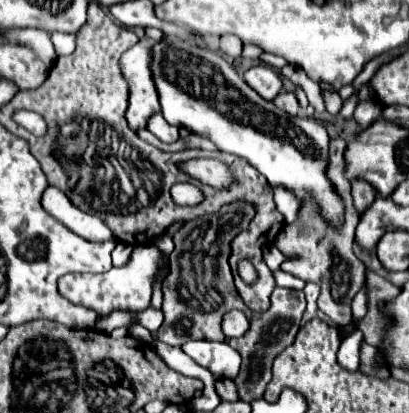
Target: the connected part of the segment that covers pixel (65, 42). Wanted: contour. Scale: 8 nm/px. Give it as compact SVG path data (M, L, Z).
M54 32L51 40L58 56L69 55L74 52L76 47L76 35Z

